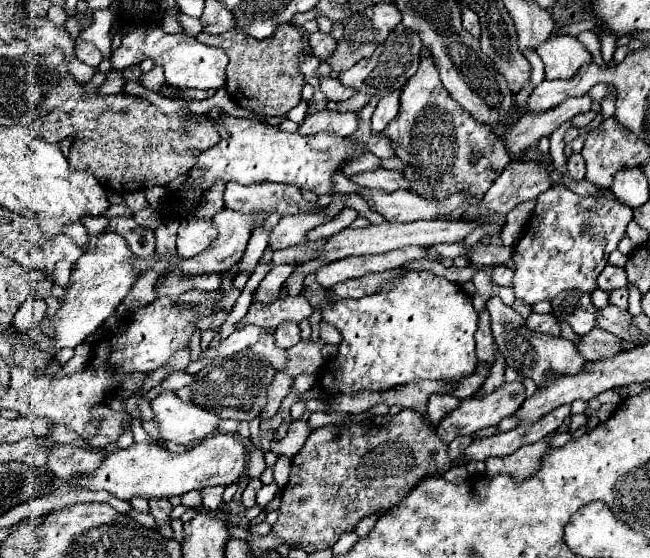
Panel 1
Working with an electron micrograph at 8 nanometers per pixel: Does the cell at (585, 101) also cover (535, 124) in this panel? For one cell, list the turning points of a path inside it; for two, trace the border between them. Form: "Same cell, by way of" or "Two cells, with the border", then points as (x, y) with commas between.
Same cell, by way of (560, 111)

